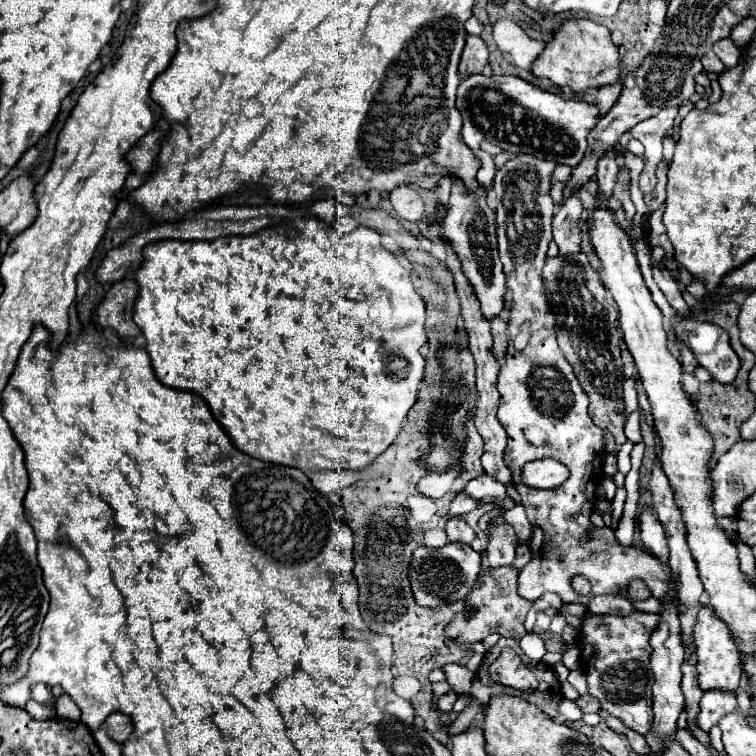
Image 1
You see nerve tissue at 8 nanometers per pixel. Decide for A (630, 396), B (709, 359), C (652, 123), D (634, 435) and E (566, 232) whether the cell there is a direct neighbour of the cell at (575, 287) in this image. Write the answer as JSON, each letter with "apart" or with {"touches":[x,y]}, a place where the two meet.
{"A":{"touches":[623,398]},"B":"apart","C":"apart","D":{"touches":[623,427]},"E":{"touches":[569,255]}}

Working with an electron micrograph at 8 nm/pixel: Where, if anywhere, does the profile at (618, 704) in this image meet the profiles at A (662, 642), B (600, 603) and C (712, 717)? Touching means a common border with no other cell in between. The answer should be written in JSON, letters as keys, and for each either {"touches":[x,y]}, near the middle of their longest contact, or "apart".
{"A":{"touches":[651,675]},"B":{"touches":[613,614]},"C":"apart"}

